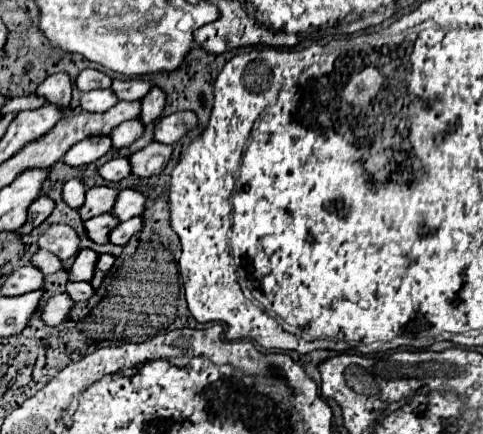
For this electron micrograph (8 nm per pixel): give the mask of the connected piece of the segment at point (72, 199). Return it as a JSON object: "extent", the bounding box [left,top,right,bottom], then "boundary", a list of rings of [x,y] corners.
{"extent":[62,179,84,209],"boundary":[[[70,179],[66,181],[66,185],[62,187],[62,201],[72,207],[72,209],[78,209],[82,203],[84,203],[84,183],[80,179]]]}

